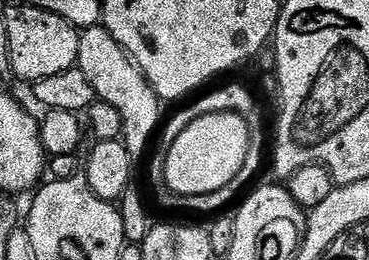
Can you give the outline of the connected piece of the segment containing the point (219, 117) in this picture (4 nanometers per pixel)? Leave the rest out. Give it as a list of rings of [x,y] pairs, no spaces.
[[[226,110],[216,114],[200,114],[173,140],[169,156],[165,160],[167,187],[175,194],[201,196],[217,192],[242,172],[249,156],[249,124],[240,114]]]

